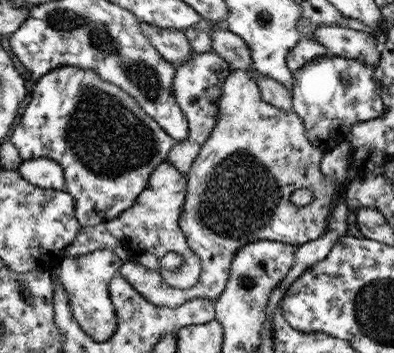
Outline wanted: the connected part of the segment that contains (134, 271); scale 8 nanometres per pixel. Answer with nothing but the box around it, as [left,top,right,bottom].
[118,69,340,308]

